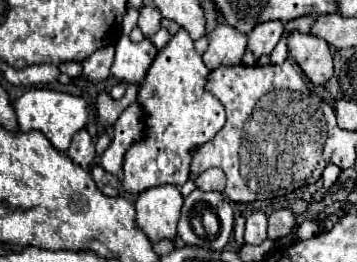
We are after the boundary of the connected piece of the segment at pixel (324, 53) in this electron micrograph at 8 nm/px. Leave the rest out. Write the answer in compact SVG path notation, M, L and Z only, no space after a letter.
M300 31L288 33L286 39L288 39L288 53L300 65L304 75L314 85L324 85L334 73L328 43L312 33L300 33Z

